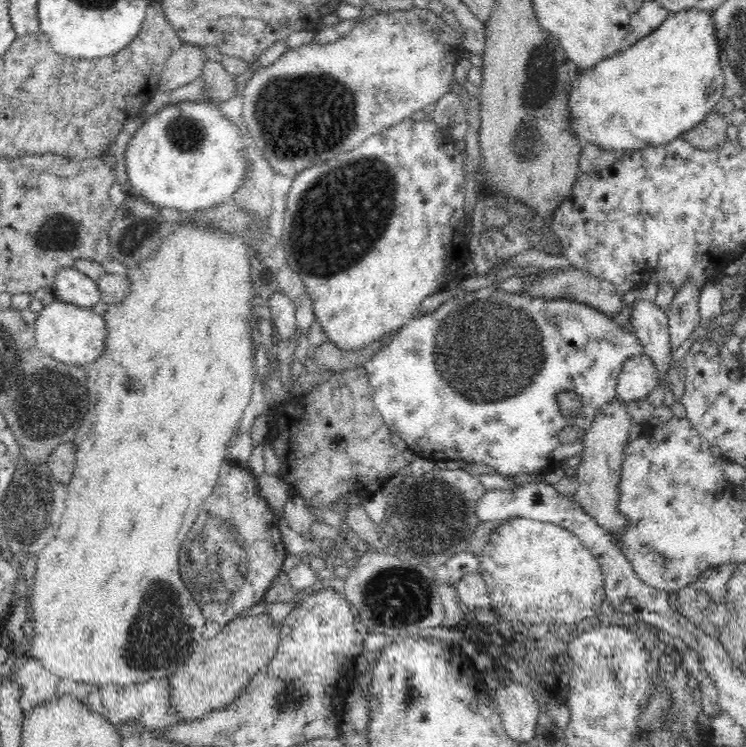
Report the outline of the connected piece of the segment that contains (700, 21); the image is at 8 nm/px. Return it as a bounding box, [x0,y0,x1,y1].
[569,10,727,151]

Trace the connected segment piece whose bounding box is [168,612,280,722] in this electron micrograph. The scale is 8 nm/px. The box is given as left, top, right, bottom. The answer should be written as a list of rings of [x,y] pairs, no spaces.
[[[266,612],[259,616],[234,618],[215,637],[202,640],[202,643],[193,648],[187,662],[182,664],[174,674],[168,677],[170,681],[169,698],[171,705],[182,721],[194,722],[214,710],[222,710],[230,706],[237,699],[242,690],[252,681],[274,658],[280,646],[280,629],[270,620]]]

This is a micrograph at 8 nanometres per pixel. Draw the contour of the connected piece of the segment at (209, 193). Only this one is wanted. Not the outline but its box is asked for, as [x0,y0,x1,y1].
[123,99,249,213]

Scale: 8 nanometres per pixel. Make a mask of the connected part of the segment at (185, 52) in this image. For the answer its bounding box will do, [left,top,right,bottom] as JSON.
[157,43,206,92]

